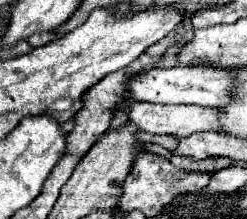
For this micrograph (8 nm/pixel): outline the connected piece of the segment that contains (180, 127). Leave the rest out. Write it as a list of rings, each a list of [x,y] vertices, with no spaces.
[[[138,102],[128,108],[128,118],[144,132],[150,134],[172,134],[176,138],[186,138],[196,132],[218,132],[228,134],[220,124],[218,108],[204,108],[194,104],[164,106]]]

